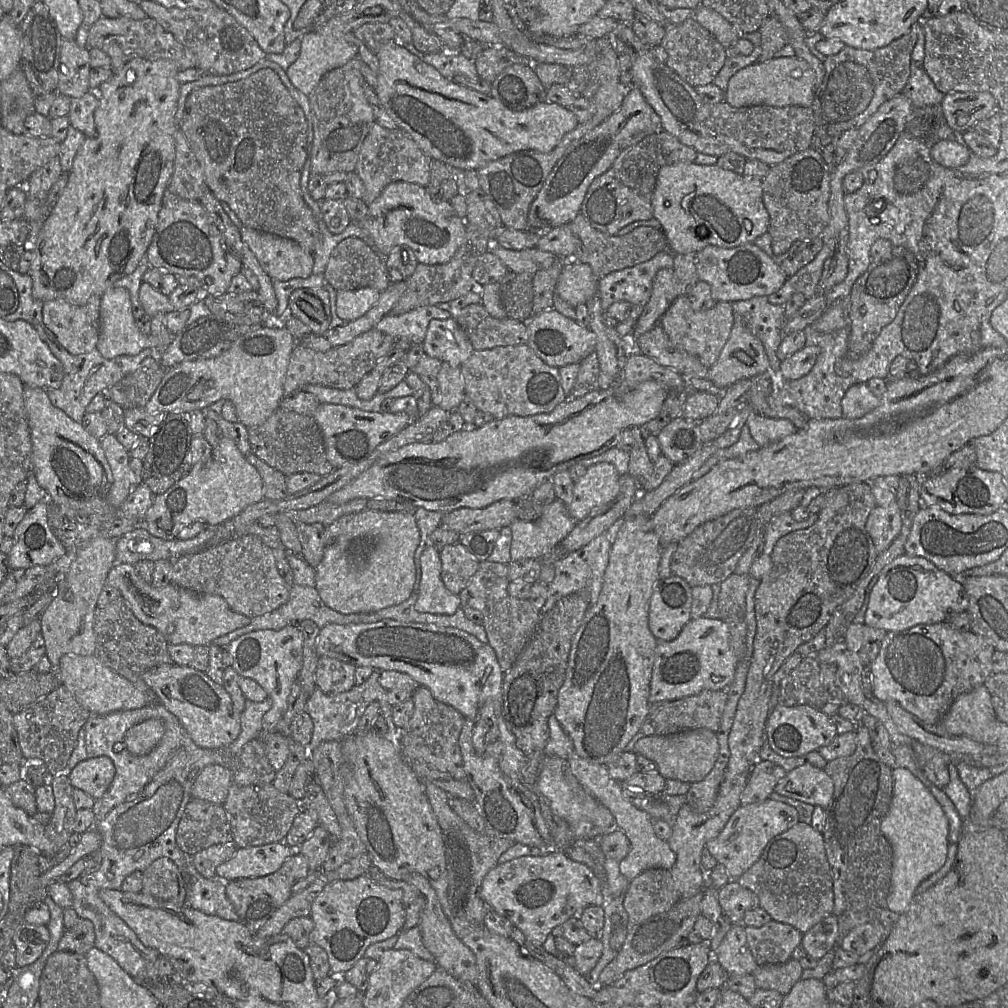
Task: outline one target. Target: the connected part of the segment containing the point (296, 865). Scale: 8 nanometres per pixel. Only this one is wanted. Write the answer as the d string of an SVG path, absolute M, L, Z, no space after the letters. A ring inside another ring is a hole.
M294 849L294 854L277 871L262 877L238 879L236 882L243 888L266 894L276 910L290 898L293 885L309 872L307 857Z

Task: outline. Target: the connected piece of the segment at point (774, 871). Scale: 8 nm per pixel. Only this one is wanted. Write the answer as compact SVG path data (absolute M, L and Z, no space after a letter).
M799 821L772 838L760 858L737 880L751 890L772 920L793 926L802 934L833 911L832 871L821 832Z

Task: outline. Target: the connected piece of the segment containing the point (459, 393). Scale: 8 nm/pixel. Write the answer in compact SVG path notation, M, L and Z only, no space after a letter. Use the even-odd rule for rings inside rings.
M441 362L437 379L441 395L438 406L449 413L456 411L465 397L464 380L460 367L452 367L447 362Z

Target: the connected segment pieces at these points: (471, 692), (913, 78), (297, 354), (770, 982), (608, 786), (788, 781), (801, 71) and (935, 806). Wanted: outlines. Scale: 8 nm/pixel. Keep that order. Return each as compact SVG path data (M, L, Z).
M384 619L372 623L328 624L322 627L317 636L316 651L319 657L328 656L355 667L371 667L374 671L393 670L408 674L420 686L430 690L433 697L459 711L465 719L476 721L480 707L488 700L500 700L497 717L501 754L498 760L500 770L511 785L520 785L520 771L525 764L524 753L516 746L515 736L508 729L502 716L502 672L494 649L482 643L475 636L453 627L434 624L420 624Z
M921 25L917 30L917 41L911 54L910 75L902 91L914 108L940 104L945 94L940 92L924 69L925 35Z
M375 327L355 337L347 344L318 352L300 343L296 344L289 358L285 382L284 396L302 390L308 384L322 385L330 388L348 390L354 388L391 350L395 343L392 336Z
M790 958L783 964L758 966L752 975L757 989L775 990L785 996L801 979L802 971L799 961Z
M575 751L567 758L567 763L583 788L610 810L615 817L617 828L627 836L630 842L630 850L627 856L619 862L620 872L631 881L648 869L663 868L670 870L676 862L676 854L670 848L667 840L663 840L655 834L654 819L650 814L635 807L626 799L622 789L623 783L610 777L607 765L591 763L581 758Z
M809 763L794 768L777 783L774 791L791 799L826 808L832 799L831 777Z
M778 57L762 63L753 63L736 72L728 82L725 102L732 107L768 105L772 107L811 107L815 94L815 73L804 60L796 57Z
M904 768L892 769L893 793L880 830L892 848L892 870L886 909L904 913L922 881L945 863L949 845L948 819L929 788Z

